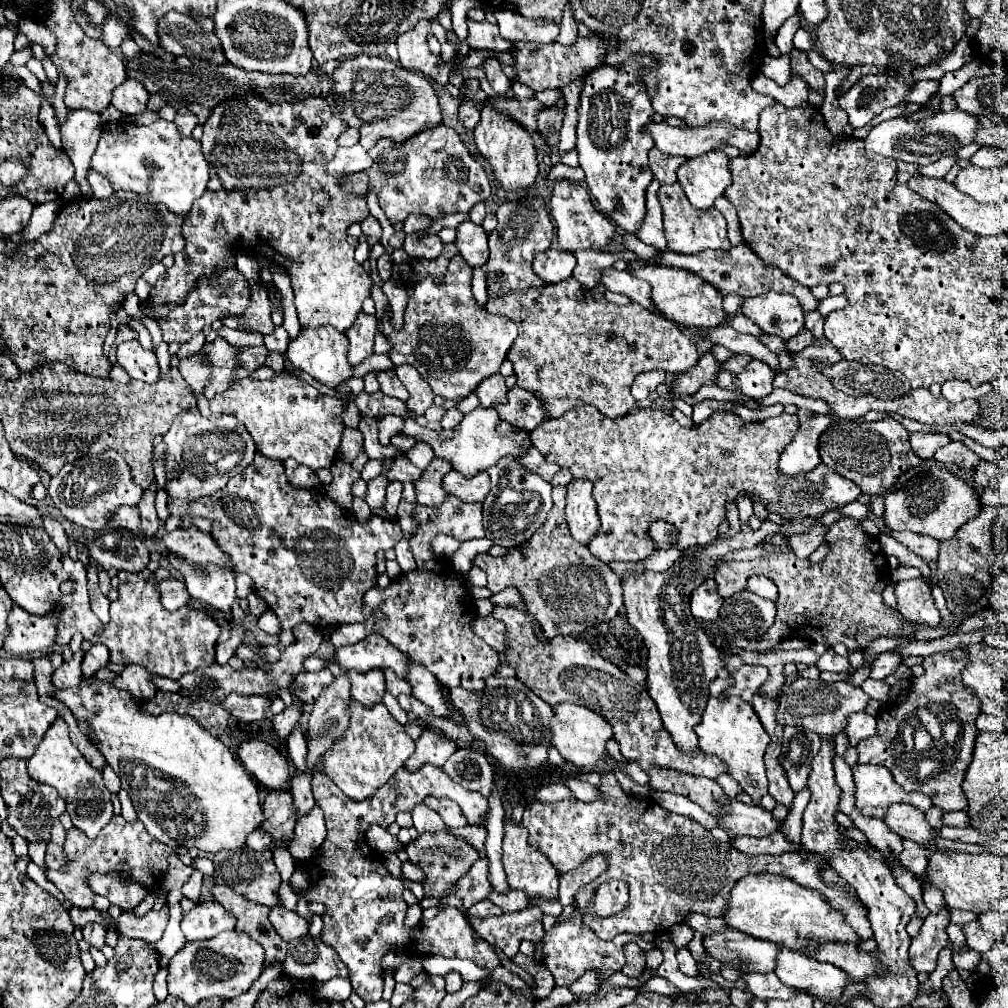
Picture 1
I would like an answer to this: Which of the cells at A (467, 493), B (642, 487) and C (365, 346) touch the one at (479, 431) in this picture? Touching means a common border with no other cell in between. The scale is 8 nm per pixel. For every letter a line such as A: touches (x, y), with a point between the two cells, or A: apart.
A: touches (466, 475)
B: touches (530, 439)
C: apart

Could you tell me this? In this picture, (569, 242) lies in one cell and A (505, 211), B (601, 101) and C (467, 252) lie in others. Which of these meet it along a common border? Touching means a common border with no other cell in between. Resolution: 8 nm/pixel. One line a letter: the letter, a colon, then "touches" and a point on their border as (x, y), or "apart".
A: touches (550, 217)
B: touches (593, 199)
C: apart

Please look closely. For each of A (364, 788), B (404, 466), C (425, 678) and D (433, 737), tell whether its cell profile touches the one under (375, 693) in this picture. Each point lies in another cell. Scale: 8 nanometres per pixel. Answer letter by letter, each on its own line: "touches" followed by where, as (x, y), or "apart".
A: touches (364, 704)
B: apart
C: apart
D: apart

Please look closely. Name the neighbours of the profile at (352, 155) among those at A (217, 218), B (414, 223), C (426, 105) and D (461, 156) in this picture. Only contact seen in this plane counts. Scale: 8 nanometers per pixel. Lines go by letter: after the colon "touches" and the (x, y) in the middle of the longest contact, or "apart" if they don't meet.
A: touches (325, 166)
B: apart
C: touches (364, 147)
D: touches (372, 162)

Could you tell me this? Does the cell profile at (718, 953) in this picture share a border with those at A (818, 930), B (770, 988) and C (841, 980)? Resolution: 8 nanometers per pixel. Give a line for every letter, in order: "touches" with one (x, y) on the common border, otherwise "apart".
A: touches (755, 936)
B: touches (758, 972)
C: touches (776, 959)

